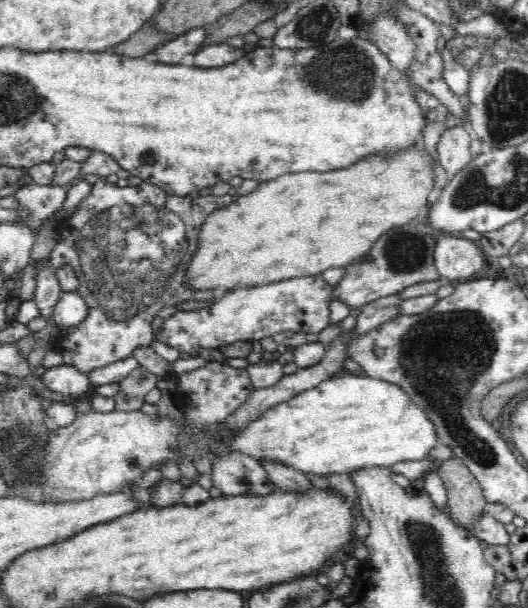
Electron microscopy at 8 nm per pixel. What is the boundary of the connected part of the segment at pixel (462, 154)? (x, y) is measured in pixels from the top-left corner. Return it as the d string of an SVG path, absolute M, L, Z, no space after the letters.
M462 124L442 130L437 144L439 161L449 178L459 173L474 155L470 152L470 141L474 135Z

